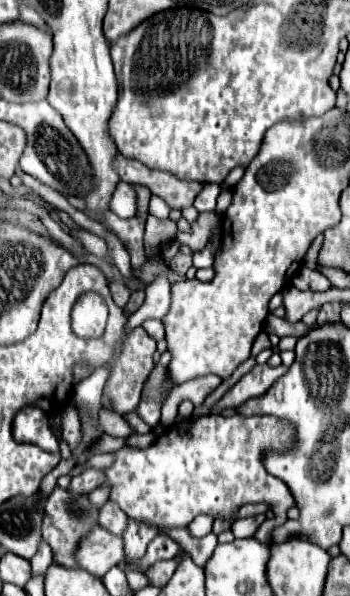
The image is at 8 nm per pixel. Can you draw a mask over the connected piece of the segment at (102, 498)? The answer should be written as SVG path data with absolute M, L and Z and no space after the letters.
M103 483L102 486L90 493L90 502L100 510L103 504L109 498L110 489L107 483Z

